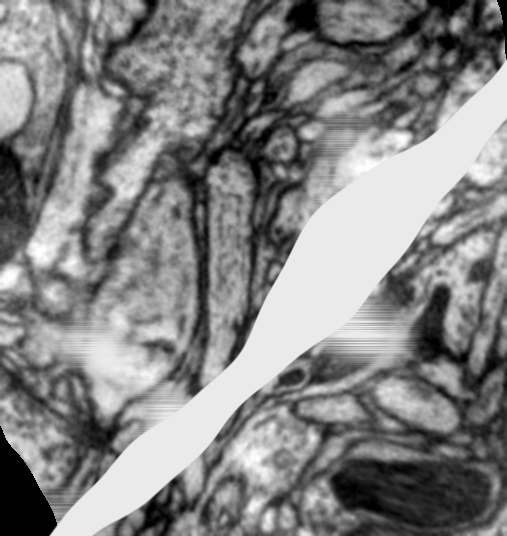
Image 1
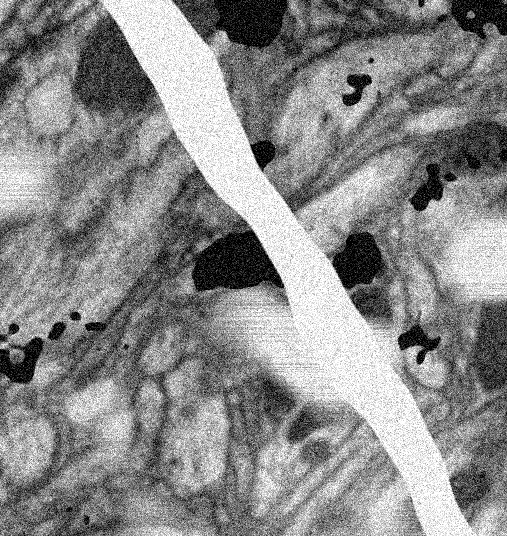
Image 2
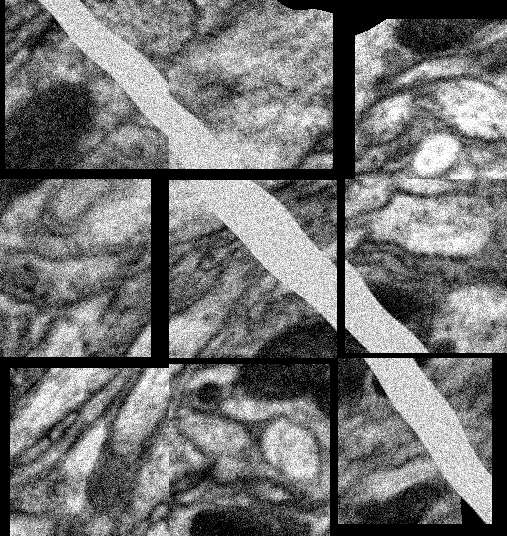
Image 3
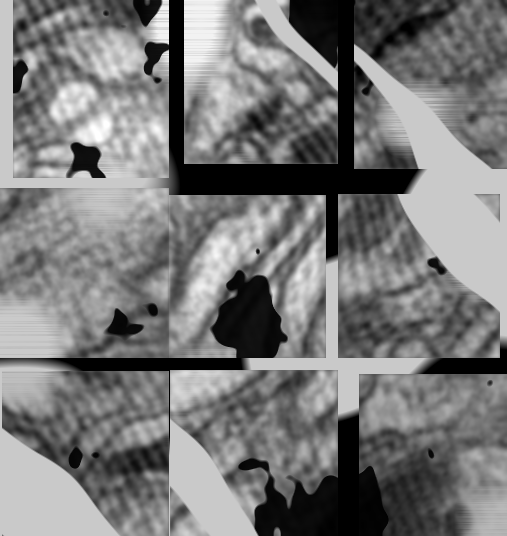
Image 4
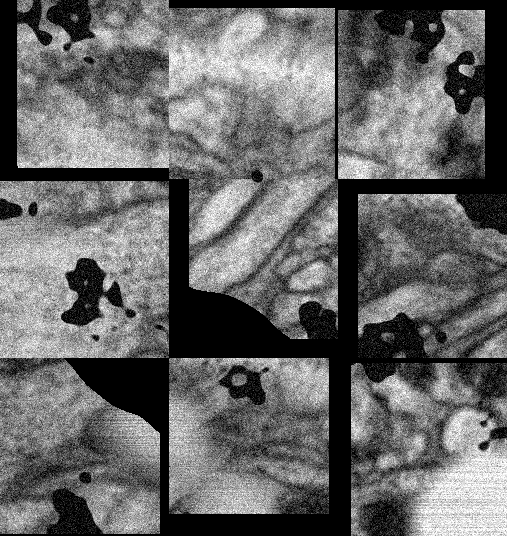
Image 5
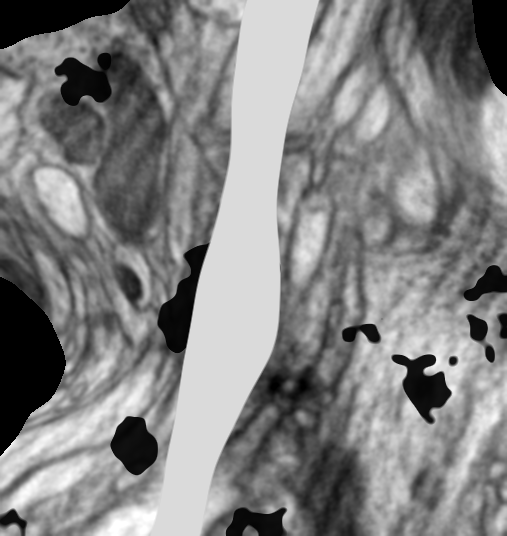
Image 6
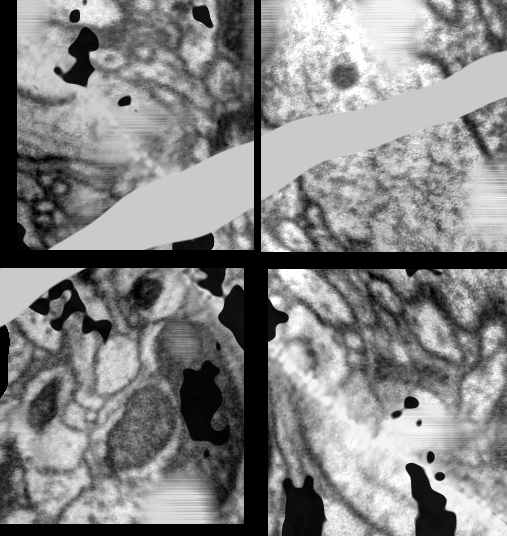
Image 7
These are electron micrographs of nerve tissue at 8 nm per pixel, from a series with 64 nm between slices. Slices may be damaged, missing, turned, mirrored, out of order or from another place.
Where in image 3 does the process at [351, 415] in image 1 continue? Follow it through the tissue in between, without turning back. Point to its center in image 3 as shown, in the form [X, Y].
[209, 430]

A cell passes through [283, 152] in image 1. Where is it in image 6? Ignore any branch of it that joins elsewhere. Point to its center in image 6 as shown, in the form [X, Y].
[312, 218]

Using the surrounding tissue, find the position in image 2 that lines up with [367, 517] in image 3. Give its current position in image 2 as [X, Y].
[485, 445]

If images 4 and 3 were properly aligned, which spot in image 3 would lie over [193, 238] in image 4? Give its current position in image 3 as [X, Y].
[27, 382]

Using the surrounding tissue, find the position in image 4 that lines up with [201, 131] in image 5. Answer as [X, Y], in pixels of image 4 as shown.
[390, 417]

